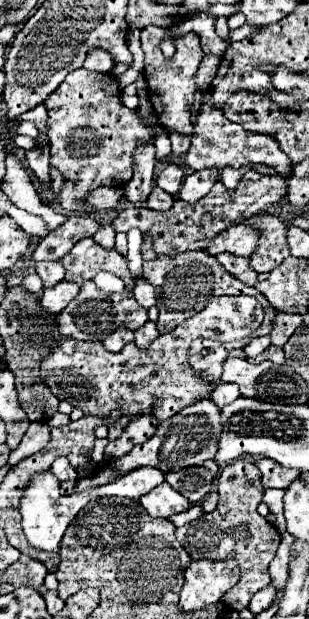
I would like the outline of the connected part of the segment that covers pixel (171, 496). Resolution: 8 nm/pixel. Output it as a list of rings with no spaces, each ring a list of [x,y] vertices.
[[[162,482],[148,494],[140,496],[140,504],[154,518],[170,518],[190,508],[188,500],[184,500],[184,496],[180,496],[180,492],[176,492],[168,482]]]

